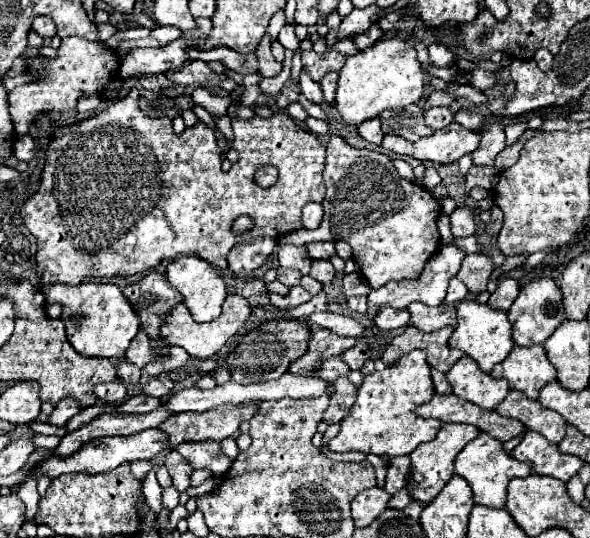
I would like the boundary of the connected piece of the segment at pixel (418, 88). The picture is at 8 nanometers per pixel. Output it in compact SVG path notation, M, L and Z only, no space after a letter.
M398 37L376 41L344 63L338 79L336 109L348 125L360 125L386 109L402 109L410 103L418 103L424 91L424 77L426 71L418 61L414 45Z

